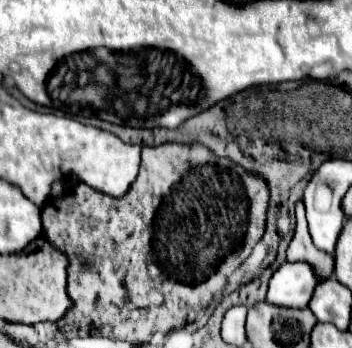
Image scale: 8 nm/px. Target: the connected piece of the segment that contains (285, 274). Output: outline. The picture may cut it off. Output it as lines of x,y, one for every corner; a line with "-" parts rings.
284,263
270,279
268,301
280,307
308,307
318,283
310,263

